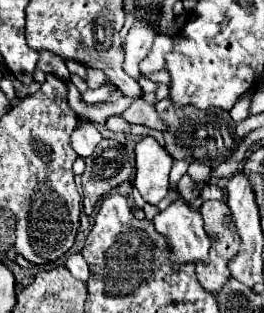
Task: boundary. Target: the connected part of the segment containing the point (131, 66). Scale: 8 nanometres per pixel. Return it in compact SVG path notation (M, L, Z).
M136 21L128 35L126 35L126 41L124 41L124 51L126 51L126 61L122 65L122 69L138 79L140 77L140 69L138 69L138 63L148 55L152 43L154 43L154 37L156 37L156 31L144 23L144 21Z

